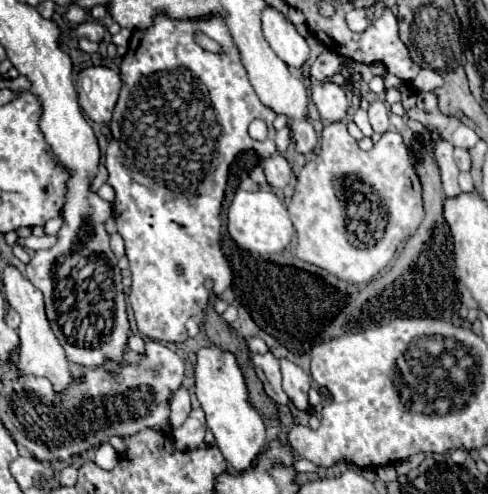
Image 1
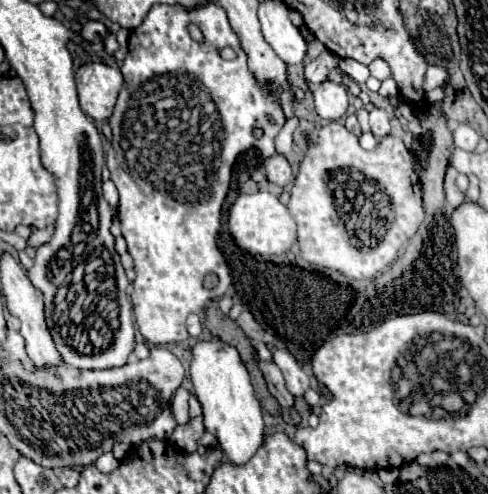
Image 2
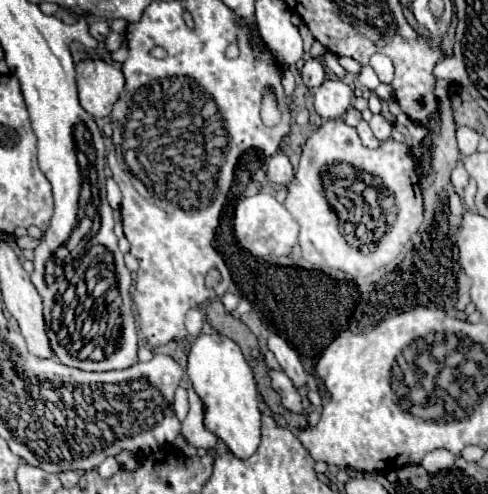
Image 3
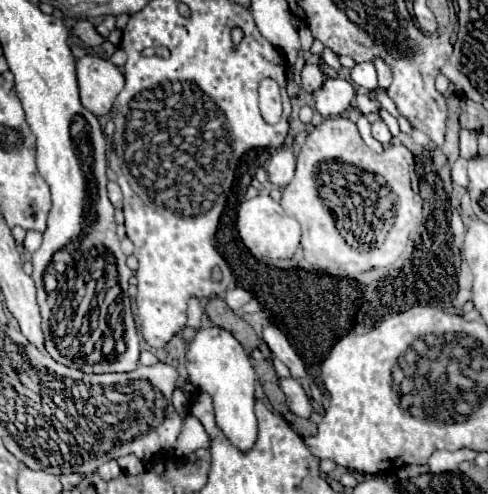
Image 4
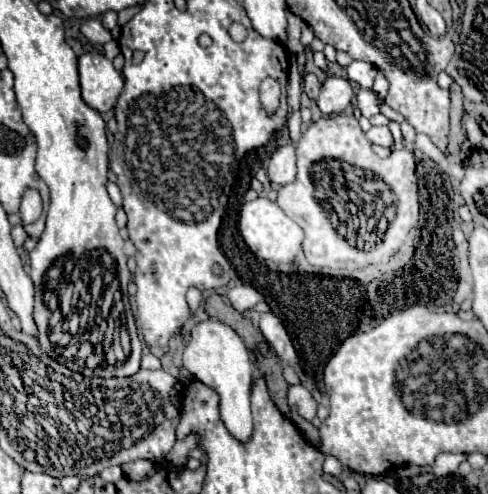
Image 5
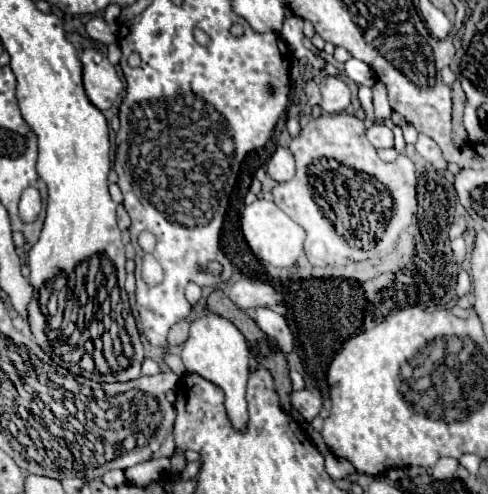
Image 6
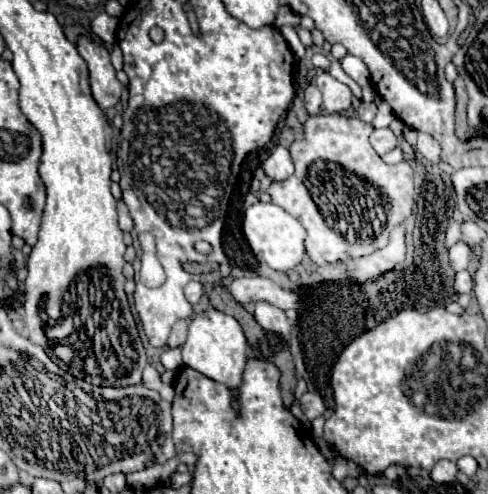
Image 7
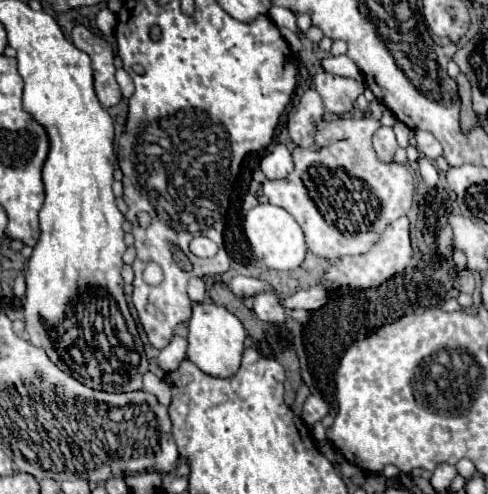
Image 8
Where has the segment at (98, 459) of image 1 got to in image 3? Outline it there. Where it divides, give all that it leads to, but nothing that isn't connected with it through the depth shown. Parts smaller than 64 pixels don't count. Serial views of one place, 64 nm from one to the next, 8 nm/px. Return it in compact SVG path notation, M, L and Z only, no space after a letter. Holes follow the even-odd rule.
M106 458L106 460L98 466L98 474L100 474L100 476L104 476L104 478L114 476L118 470L120 470L120 466L118 466L118 462L116 462L114 458Z

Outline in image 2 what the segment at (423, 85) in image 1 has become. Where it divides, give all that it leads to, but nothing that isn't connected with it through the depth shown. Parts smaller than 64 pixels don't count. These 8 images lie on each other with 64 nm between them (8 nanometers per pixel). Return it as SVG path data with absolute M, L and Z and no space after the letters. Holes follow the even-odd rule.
M432 66L428 72L426 72L426 90L434 90L436 86L442 86L442 82L448 80L448 68L446 66Z

